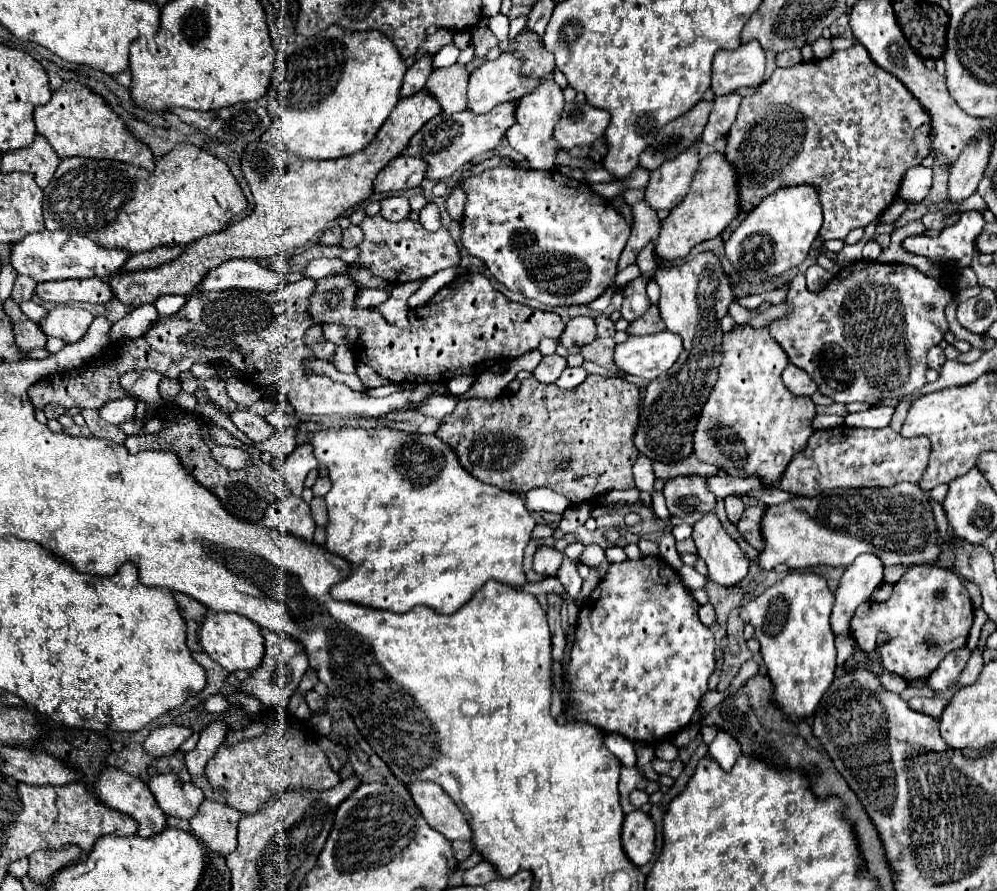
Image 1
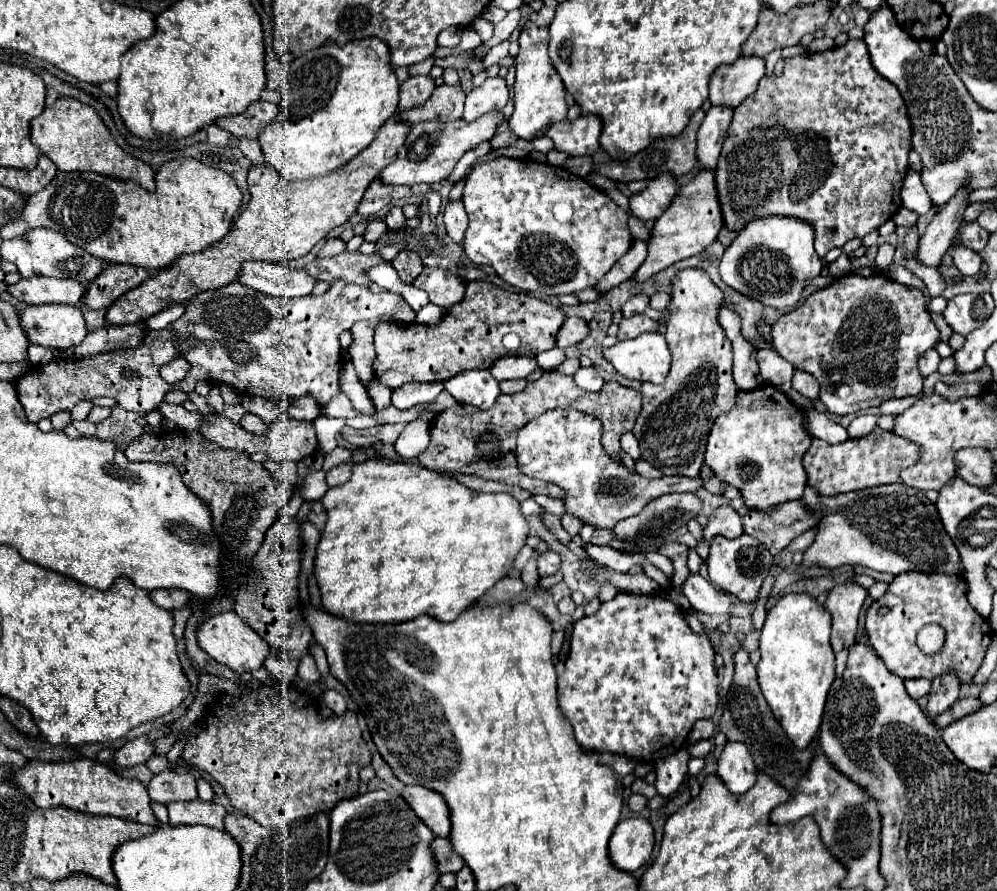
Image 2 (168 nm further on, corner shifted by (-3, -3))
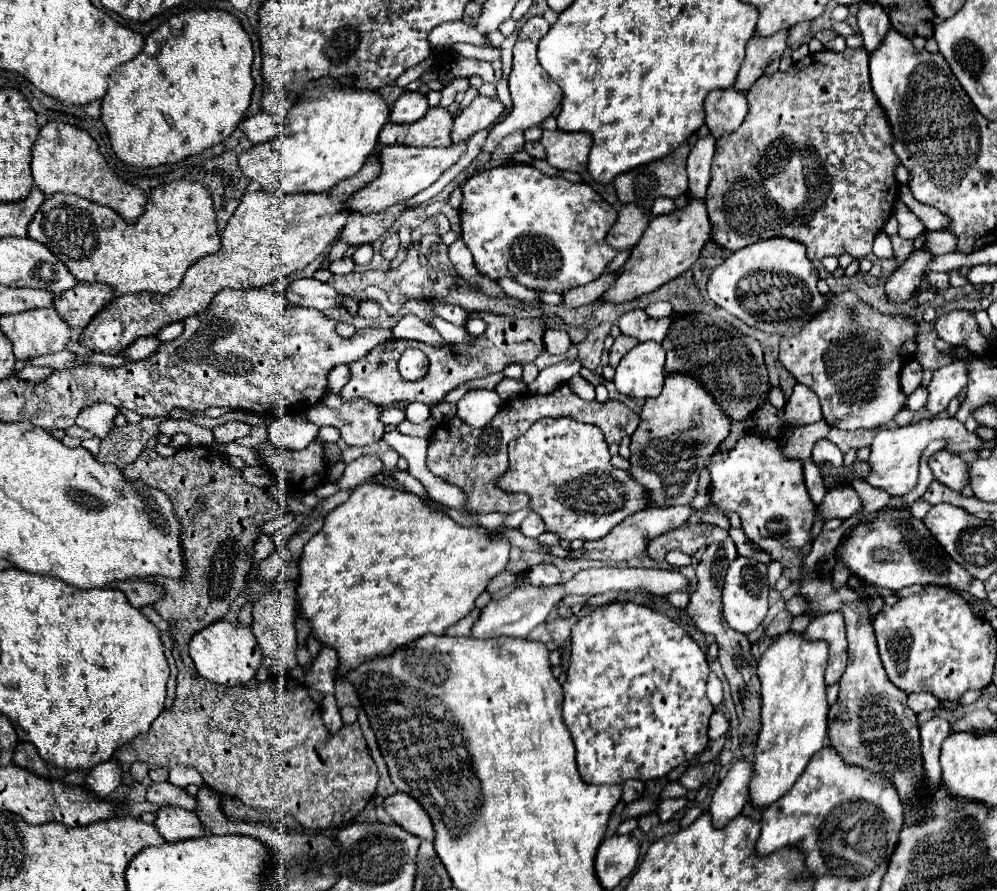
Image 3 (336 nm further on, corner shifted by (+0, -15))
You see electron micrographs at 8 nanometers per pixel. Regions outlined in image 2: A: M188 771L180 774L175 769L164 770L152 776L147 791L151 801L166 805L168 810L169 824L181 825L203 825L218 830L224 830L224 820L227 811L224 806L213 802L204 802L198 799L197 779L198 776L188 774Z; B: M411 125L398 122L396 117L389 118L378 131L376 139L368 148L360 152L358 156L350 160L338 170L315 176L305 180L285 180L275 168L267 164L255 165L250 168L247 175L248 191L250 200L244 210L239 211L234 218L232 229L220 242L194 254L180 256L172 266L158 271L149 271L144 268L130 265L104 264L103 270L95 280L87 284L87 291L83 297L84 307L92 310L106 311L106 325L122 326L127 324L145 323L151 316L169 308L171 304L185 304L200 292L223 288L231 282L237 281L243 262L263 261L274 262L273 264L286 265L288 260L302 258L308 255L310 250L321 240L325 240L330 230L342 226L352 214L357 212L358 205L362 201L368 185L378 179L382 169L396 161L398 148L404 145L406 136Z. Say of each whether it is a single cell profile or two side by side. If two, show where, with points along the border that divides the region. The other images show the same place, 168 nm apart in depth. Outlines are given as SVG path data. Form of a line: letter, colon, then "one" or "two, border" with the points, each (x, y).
A: two, border (197, 799), (179, 800), (166, 805)
B: two, border (151, 272), (147, 278), (120, 295), (106, 308)

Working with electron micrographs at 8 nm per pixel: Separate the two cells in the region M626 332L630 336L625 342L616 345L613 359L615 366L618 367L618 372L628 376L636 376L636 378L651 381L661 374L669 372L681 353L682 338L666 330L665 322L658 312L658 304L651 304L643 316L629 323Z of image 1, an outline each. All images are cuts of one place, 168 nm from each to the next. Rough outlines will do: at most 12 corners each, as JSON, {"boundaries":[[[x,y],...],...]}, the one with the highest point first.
{"boundaries":[[[658,304],[629,323],[630,336],[666,330]],[[668,330],[616,345],[618,372],[651,381],[669,372],[682,338]]]}

